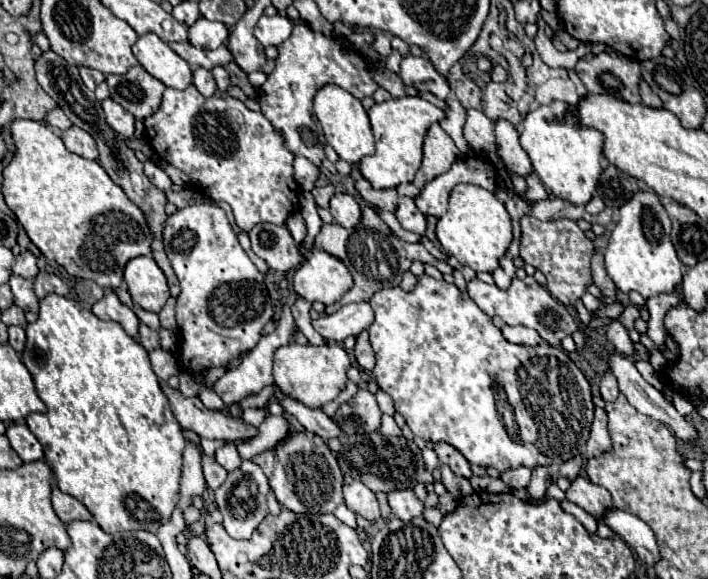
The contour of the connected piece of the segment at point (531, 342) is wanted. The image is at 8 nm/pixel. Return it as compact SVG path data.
M505 324L505 326L501 328L501 332L503 332L505 340L509 340L511 344L535 346L535 344L541 342L541 336L539 336L535 330L527 328L527 326L509 326L509 324Z

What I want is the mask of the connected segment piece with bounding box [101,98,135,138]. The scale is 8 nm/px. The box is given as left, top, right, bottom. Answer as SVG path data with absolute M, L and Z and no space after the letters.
M107 98L103 104L103 112L105 112L105 118L107 118L107 124L121 136L125 138L131 138L133 136L133 124L135 124L135 118L121 106L117 104L115 100Z

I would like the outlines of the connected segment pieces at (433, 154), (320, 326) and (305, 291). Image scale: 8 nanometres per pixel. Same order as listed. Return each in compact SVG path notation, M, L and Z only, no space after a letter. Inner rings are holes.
M433 124L427 130L425 144L423 144L423 161L413 184L422 190L435 176L447 172L457 158L459 158L459 150L453 138L439 124Z
M359 302L347 304L331 316L317 318L313 326L325 340L343 342L347 336L357 336L359 332L367 330L371 322L373 322L373 308L369 306L369 302Z
M315 248L315 250L311 250L311 254L301 262L301 266L295 270L291 284L293 284L293 290L295 290L301 298L305 298L305 300L309 300L309 302L319 300L319 302L323 302L323 304L335 304L335 302L353 286L353 278L351 278L351 274L349 274L347 266L345 266L341 260L337 260L337 258L333 258L331 254L327 254L327 252Z

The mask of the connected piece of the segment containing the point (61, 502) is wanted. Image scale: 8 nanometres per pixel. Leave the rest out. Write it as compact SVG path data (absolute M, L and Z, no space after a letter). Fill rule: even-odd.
M55 482L51 486L51 500L53 500L53 510L55 514L63 520L63 522L71 522L71 520L91 520L91 514L89 510L79 502L75 500L73 496L69 494L63 494Z

